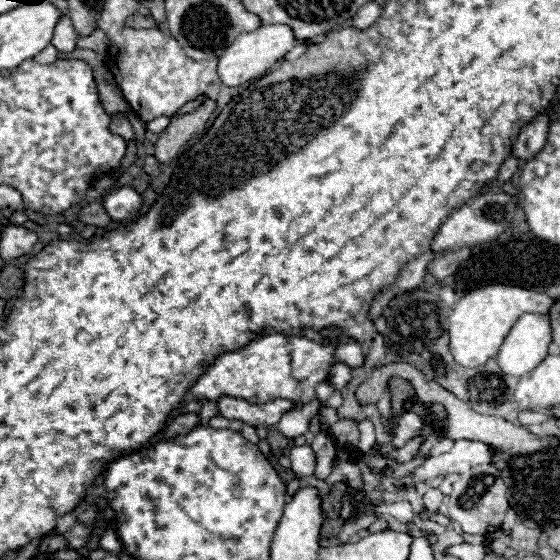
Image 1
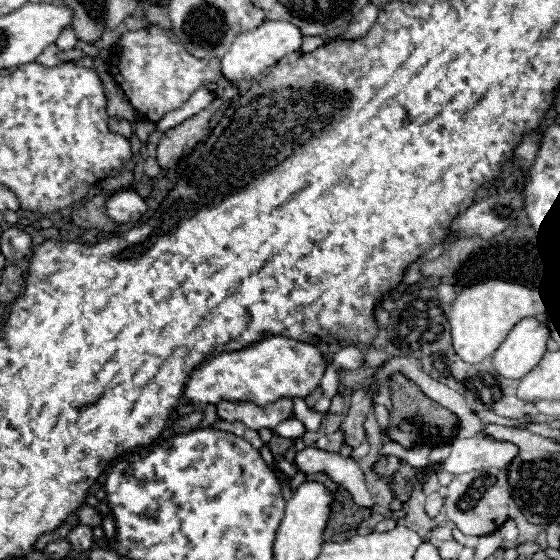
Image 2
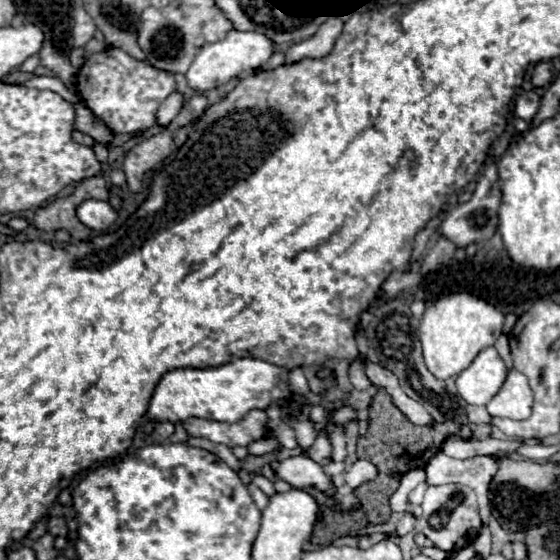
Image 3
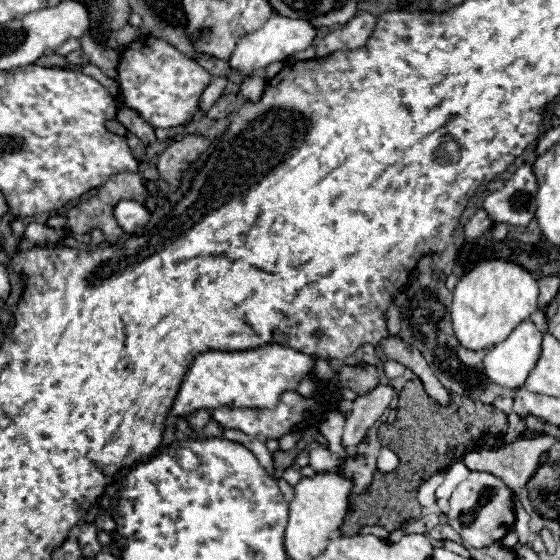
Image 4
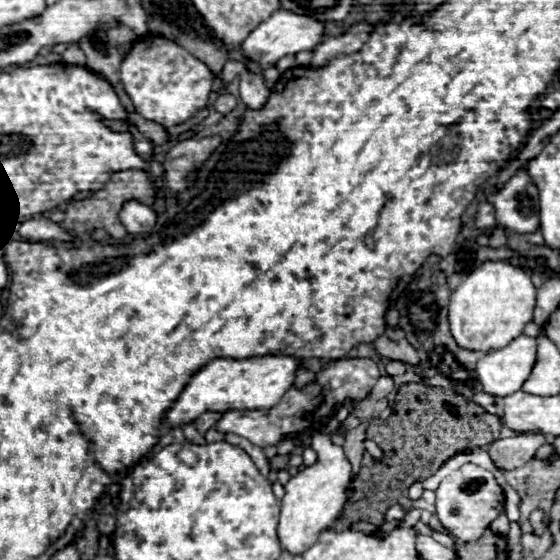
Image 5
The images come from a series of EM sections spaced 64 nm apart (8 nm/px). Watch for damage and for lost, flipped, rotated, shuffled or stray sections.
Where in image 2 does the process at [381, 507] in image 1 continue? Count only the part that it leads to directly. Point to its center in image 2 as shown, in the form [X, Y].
[311, 460]

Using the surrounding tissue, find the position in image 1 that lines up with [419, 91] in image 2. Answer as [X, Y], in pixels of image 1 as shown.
[419, 91]

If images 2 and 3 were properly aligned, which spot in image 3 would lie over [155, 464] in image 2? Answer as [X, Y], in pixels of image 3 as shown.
[122, 473]

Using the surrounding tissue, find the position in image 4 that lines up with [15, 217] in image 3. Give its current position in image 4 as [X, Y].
[50, 215]

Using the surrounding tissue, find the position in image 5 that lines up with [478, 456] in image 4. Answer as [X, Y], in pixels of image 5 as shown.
[469, 450]

